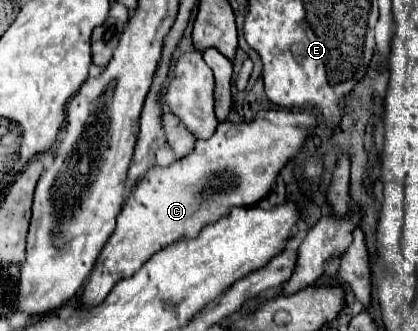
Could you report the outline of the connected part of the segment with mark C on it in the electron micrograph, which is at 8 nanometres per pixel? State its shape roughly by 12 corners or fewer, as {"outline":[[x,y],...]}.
{"outline":[[261,110],[131,190],[83,308],[159,250],[253,206],[315,126]]}

